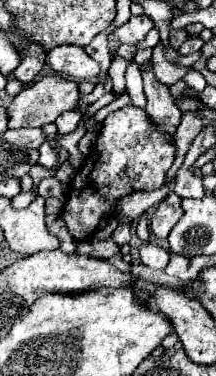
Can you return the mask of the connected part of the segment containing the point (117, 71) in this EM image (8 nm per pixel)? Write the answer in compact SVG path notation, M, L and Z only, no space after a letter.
M114 57L112 59L112 63L110 63L110 69L108 69L108 75L112 77L112 83L114 83L114 93L118 95L118 93L122 93L124 91L124 71L126 71L126 67L130 65L130 61L126 61L126 59L122 59L122 57Z

